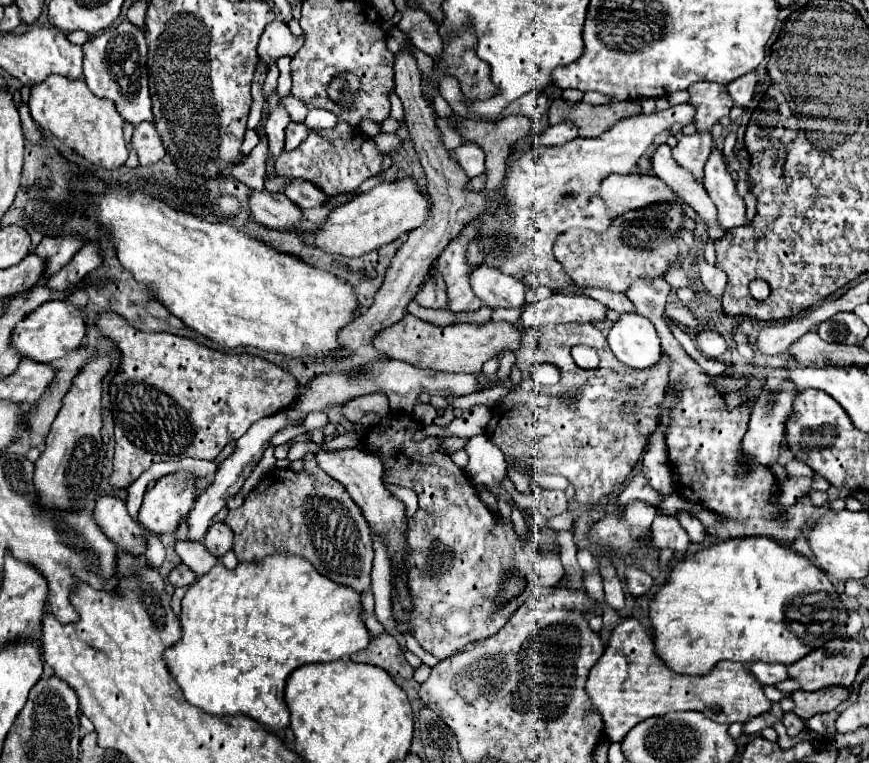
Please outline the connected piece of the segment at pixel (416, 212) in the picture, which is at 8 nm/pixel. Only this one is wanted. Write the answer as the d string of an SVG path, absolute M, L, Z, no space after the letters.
M412 179L382 183L370 191L354 195L350 201L332 207L324 225L312 233L302 233L300 239L324 253L342 255L342 257L362 257L368 251L374 251L400 235L420 227L430 215L428 195L422 195Z

